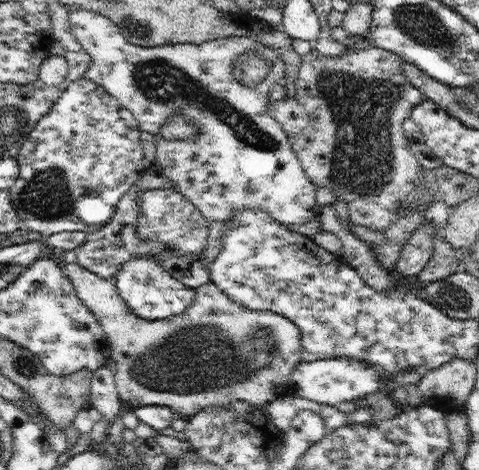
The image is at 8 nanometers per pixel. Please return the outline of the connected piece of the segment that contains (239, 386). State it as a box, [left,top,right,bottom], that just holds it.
[61,262,303,417]

